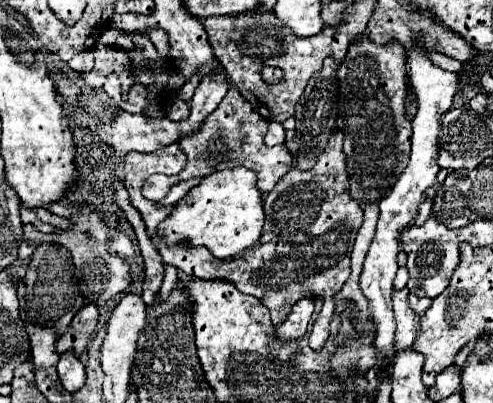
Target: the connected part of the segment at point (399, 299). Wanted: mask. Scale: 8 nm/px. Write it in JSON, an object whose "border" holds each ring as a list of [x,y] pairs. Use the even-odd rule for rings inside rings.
{"border":[[[393,289],[393,313],[397,321],[393,351],[409,349],[419,333],[419,317],[415,311],[411,311],[407,303],[407,295],[409,295],[407,289],[401,289],[401,291]]]}

